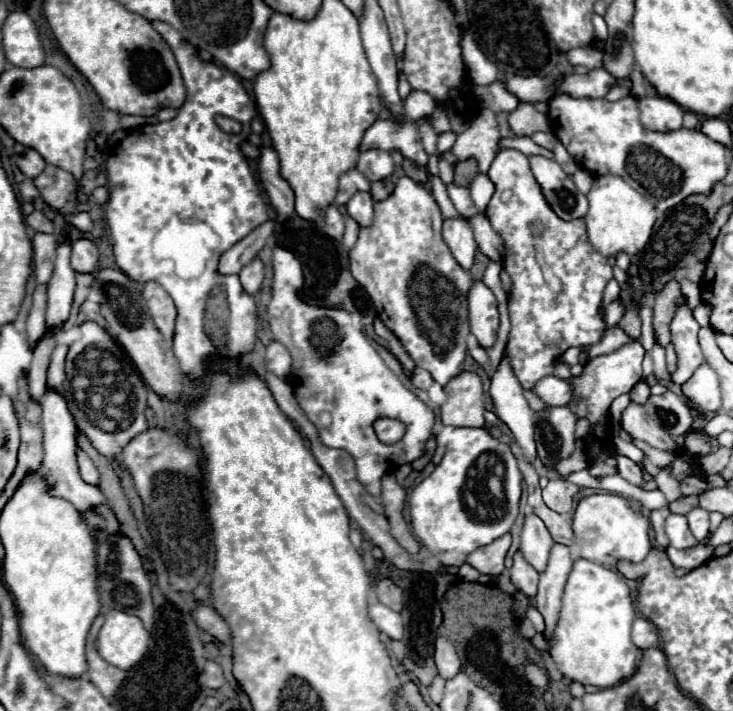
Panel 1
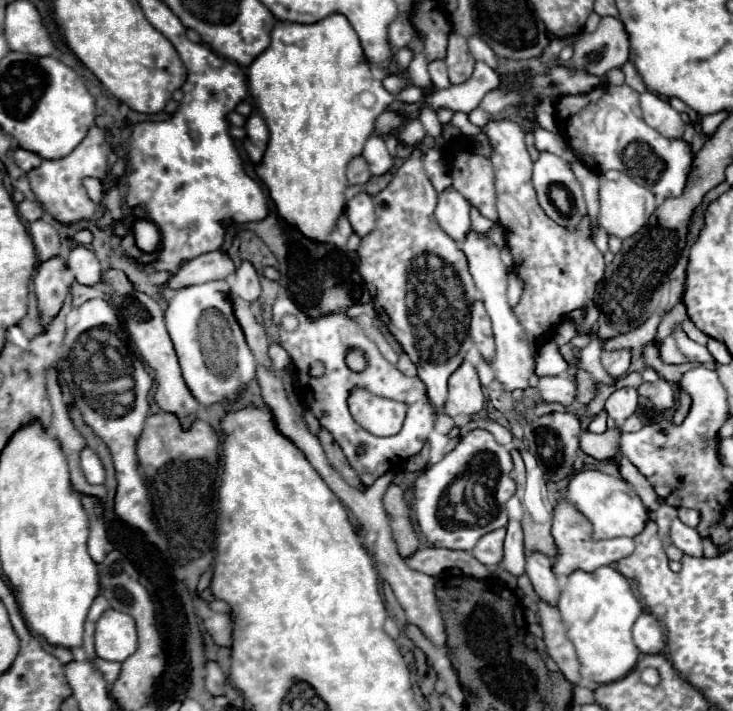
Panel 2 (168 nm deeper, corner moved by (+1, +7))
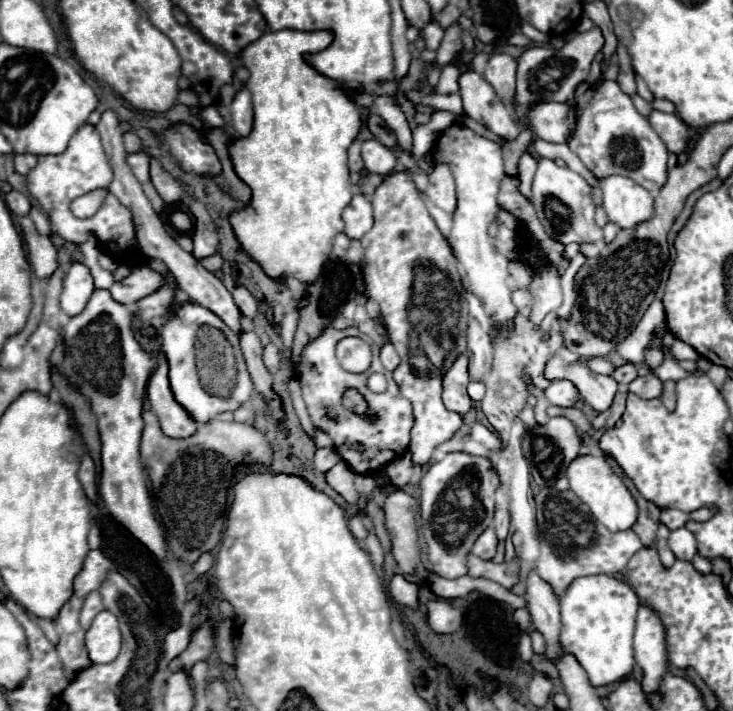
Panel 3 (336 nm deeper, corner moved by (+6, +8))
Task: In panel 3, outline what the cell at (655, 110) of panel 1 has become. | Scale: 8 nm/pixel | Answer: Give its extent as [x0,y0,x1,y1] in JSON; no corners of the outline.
[648,110,688,154]

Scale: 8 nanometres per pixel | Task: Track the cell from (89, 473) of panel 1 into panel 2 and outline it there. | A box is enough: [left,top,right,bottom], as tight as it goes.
[81,447,105,485]

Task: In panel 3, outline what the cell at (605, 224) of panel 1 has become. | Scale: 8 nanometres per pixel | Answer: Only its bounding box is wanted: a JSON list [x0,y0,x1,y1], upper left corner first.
[600,176,660,228]

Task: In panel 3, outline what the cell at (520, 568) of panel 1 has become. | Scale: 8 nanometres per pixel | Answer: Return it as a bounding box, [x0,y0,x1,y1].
[494,510,510,538]

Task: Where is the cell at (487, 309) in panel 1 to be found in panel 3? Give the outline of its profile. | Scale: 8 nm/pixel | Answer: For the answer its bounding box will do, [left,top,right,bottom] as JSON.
[468,318,492,380]

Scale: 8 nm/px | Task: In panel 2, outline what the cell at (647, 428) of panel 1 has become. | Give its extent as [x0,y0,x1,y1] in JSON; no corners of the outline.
[605,387,639,427]

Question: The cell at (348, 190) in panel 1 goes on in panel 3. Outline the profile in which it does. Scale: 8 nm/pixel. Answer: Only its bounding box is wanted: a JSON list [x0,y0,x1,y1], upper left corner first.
[348,140,364,172]

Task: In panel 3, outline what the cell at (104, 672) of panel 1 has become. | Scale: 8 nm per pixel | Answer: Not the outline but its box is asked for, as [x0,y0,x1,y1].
[80,590,104,630]

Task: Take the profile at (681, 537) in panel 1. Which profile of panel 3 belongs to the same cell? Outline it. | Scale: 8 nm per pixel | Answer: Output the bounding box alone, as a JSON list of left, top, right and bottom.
[668,528,696,560]

